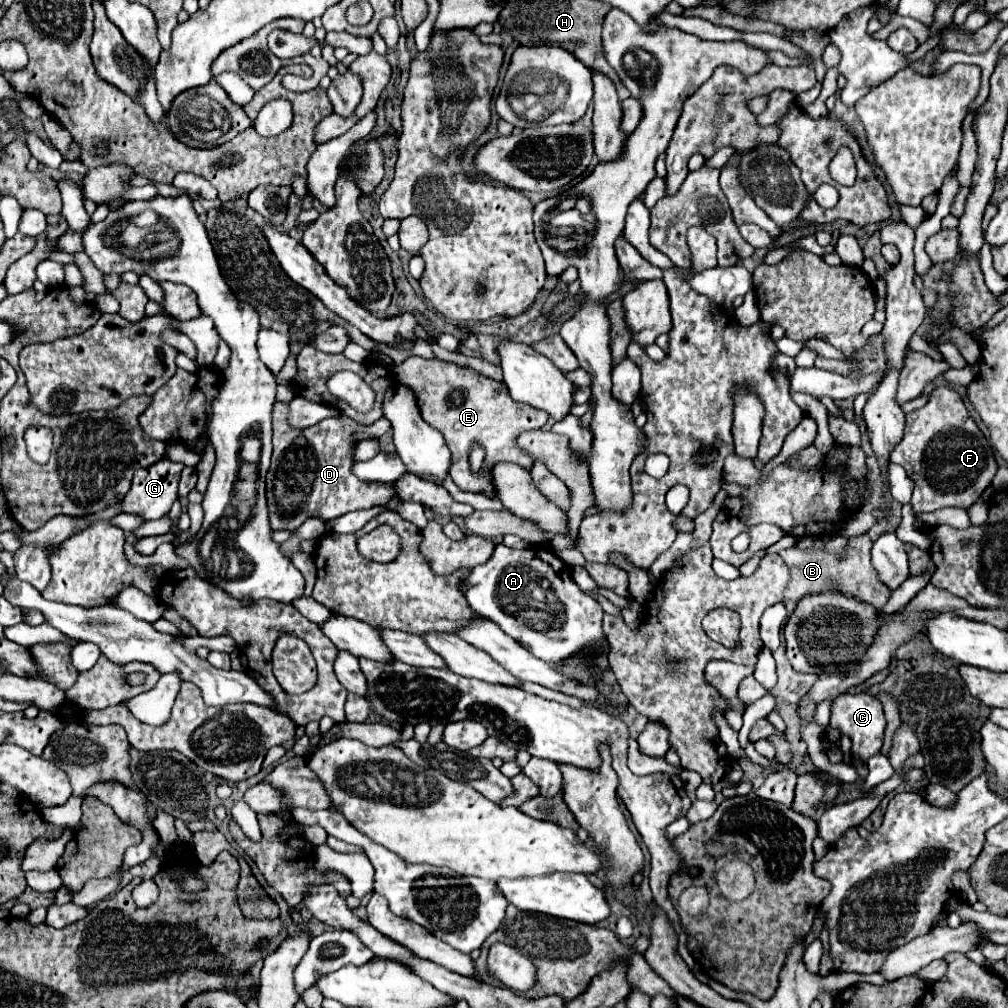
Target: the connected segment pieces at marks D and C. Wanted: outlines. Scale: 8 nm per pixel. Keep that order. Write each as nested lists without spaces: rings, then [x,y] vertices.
[[[277,402],[273,408],[273,460],[267,472],[267,506],[273,530],[297,530],[311,516],[329,522],[347,512],[385,506],[397,496],[393,484],[365,482],[351,472],[355,444],[362,439],[380,438],[387,432],[389,422],[385,418],[365,426],[341,412],[341,416],[297,430],[287,424],[287,412],[285,402]]]
[[[843,694],[833,704],[829,726],[839,728],[841,734],[849,734],[853,742],[853,754],[867,762],[873,754],[881,750],[883,744],[883,704],[871,694]]]

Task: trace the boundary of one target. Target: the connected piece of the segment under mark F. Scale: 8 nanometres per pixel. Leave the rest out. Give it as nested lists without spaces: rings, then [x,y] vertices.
[[[949,384],[935,388],[931,400],[923,408],[907,414],[905,436],[893,450],[891,462],[903,466],[907,476],[913,478],[915,490],[911,506],[919,512],[969,508],[997,472],[997,462],[987,438],[969,416],[959,392]]]

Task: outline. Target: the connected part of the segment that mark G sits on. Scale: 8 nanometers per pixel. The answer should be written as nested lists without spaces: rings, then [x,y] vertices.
[[[169,458],[149,468],[137,468],[133,486],[121,502],[121,512],[141,516],[143,520],[159,520],[169,514],[173,502],[179,498],[177,484],[183,468],[185,464]]]

